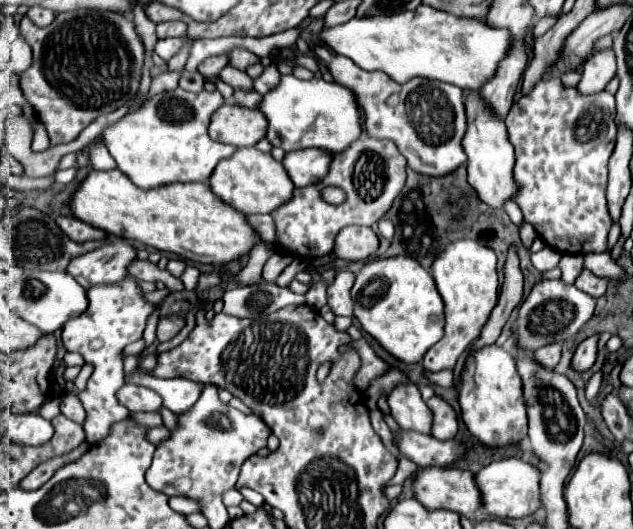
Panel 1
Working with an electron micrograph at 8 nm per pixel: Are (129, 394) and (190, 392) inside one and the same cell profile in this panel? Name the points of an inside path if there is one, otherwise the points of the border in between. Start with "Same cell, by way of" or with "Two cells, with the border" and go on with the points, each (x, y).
Two cells, with the border (130, 383), (143, 385), (155, 390), (162, 398), (162, 406)

